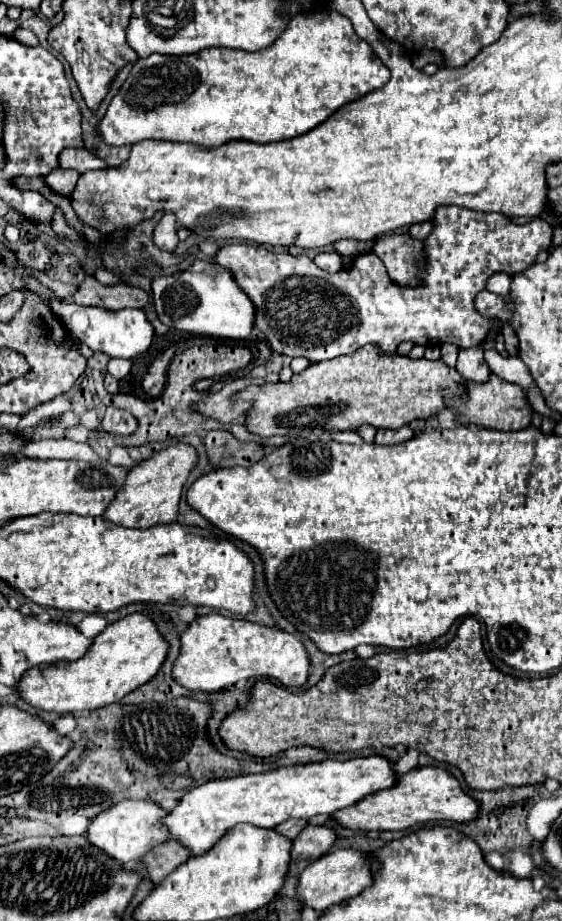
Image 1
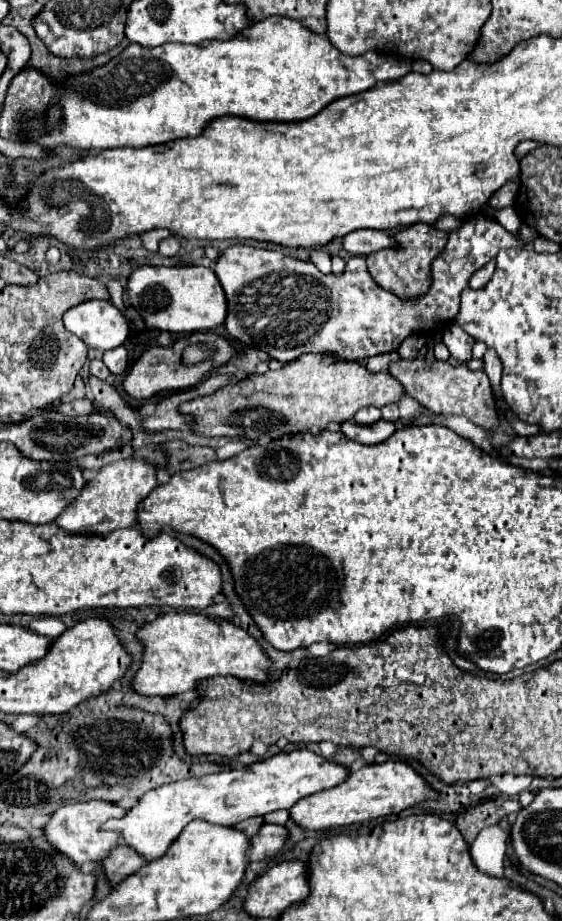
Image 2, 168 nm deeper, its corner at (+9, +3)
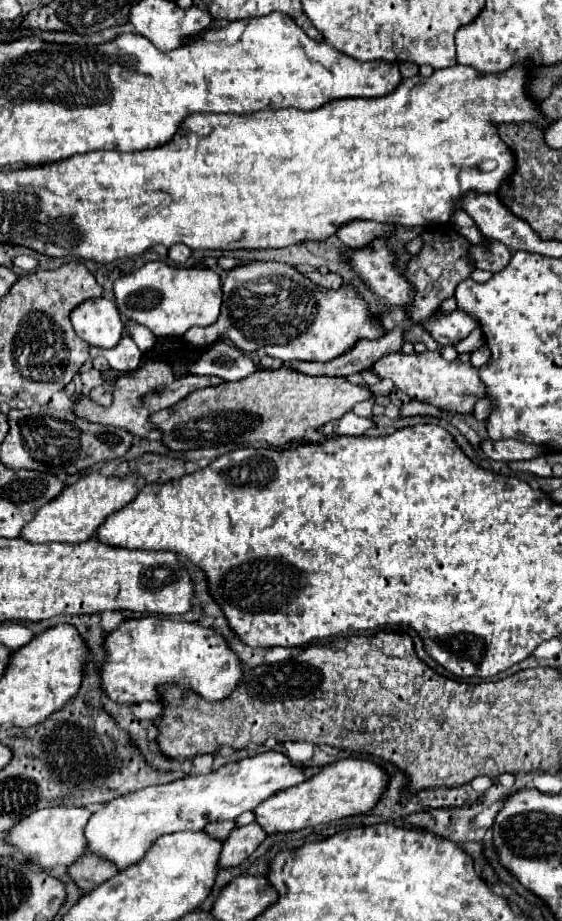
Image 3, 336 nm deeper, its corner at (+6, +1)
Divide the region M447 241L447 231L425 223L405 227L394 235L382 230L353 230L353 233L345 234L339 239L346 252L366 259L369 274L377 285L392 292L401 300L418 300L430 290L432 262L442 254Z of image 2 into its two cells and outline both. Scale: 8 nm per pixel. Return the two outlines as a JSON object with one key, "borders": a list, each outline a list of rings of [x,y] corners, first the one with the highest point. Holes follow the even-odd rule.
{"borders":[[[[419,223],[405,227],[397,234],[395,240],[400,243],[398,249],[387,248],[366,255],[366,263],[374,282],[385,290],[392,292],[401,300],[418,300],[425,296],[432,284],[432,262],[442,254],[447,245],[448,233],[435,225]]],[[[373,229],[353,230],[353,233],[345,234],[340,238],[339,243],[352,256],[364,258],[378,250],[400,247],[400,243],[395,240],[394,235],[388,231]]]]}

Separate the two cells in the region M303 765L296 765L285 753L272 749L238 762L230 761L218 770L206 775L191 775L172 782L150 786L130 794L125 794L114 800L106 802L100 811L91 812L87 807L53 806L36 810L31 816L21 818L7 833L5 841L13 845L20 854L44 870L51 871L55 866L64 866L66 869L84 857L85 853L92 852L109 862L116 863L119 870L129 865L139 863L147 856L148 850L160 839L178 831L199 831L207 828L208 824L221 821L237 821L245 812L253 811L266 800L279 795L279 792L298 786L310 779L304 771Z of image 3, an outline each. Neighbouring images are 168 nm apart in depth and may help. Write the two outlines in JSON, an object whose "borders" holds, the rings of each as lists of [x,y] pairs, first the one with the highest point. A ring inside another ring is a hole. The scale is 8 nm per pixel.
{"borders":[[[[272,749],[250,758],[244,758],[238,762],[230,761],[218,770],[206,775],[191,775],[172,782],[150,786],[130,794],[125,794],[114,800],[106,802],[100,811],[92,814],[88,819],[88,825],[84,828],[84,836],[88,839],[88,851],[106,858],[109,862],[116,863],[119,870],[128,868],[129,865],[139,863],[147,856],[148,850],[160,839],[178,831],[199,831],[207,828],[208,824],[221,821],[237,821],[245,812],[253,811],[266,800],[279,795],[279,792],[298,786],[310,779],[304,771],[303,765],[296,765],[285,753]]],[[[53,806],[36,810],[31,816],[21,818],[9,830],[5,841],[44,870],[51,871],[55,866],[68,869],[88,851],[88,839],[84,836],[84,828],[92,814],[89,808],[77,806]]]]}

